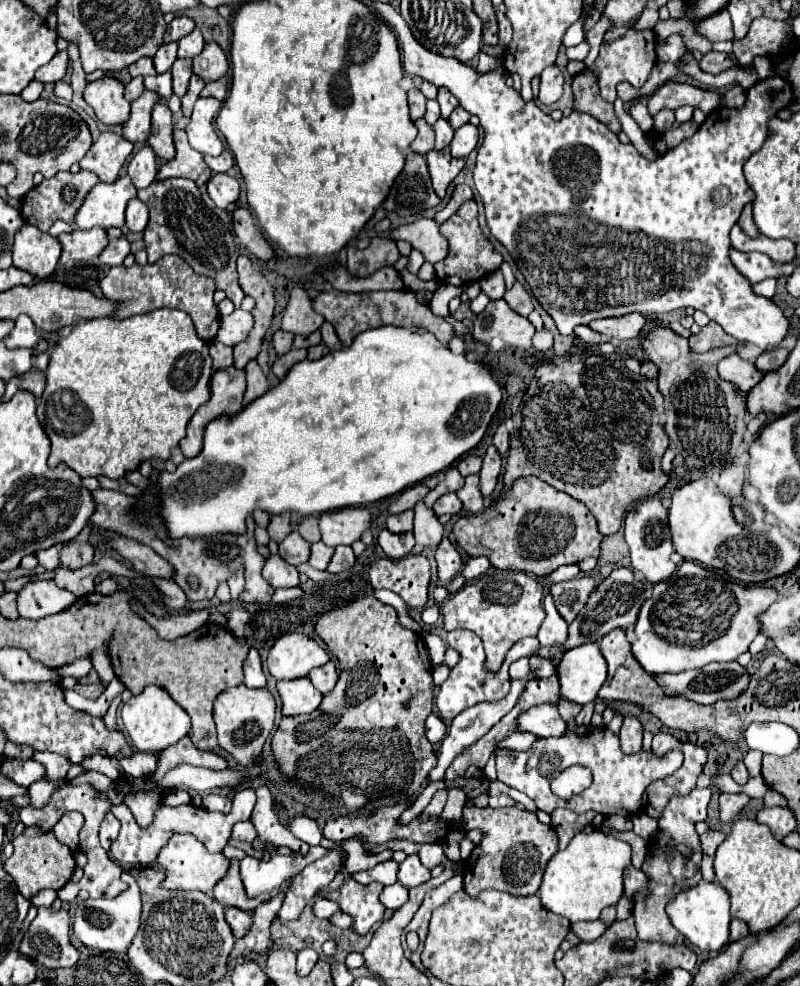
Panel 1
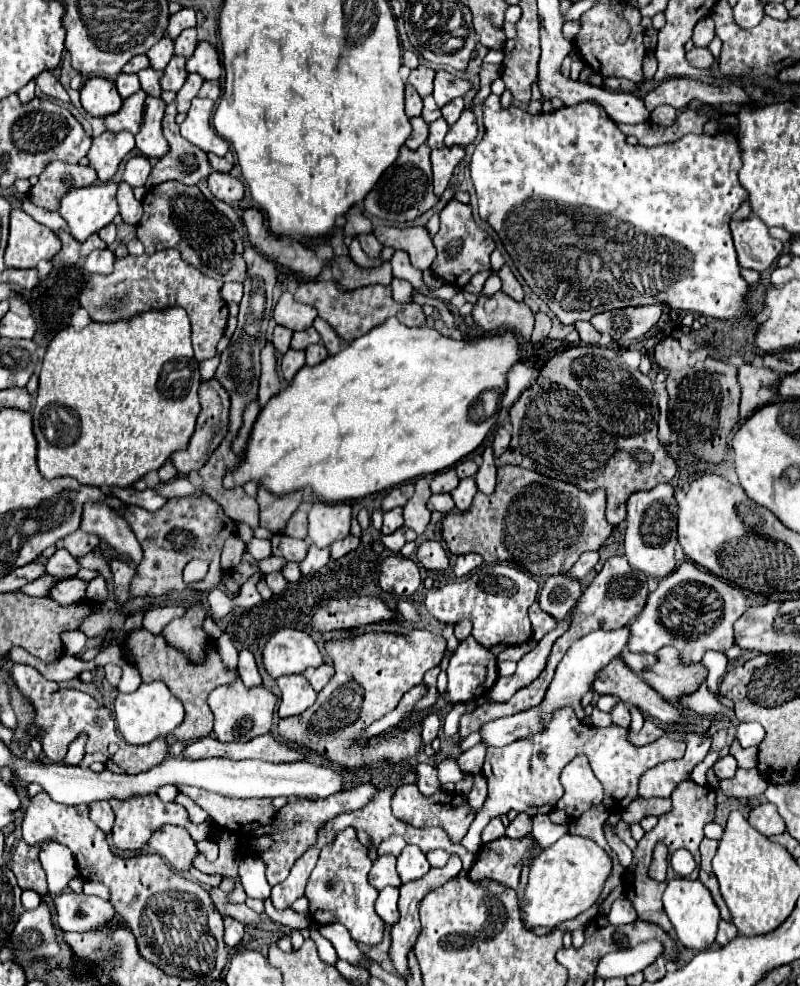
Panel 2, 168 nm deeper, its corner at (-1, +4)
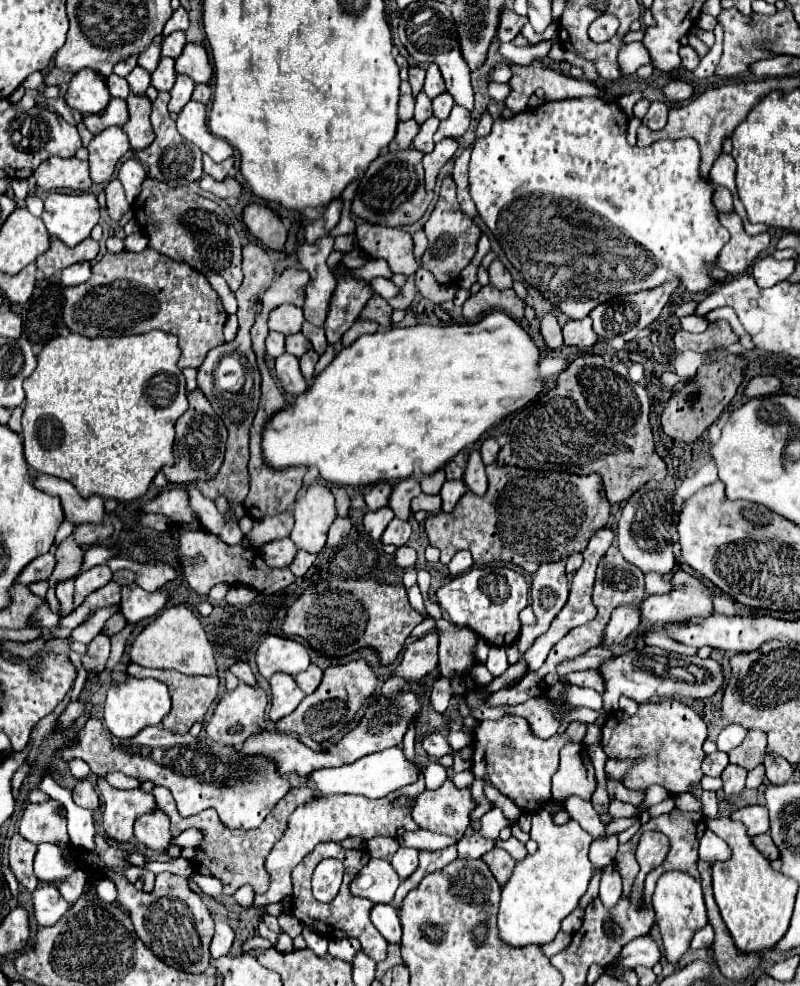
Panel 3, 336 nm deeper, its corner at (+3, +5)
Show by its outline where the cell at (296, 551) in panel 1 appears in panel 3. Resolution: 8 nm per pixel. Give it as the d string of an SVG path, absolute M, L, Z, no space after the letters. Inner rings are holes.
M286 537L286 539L266 543L264 551L262 551L262 559L266 561L266 565L282 569L294 561L296 553L298 553L298 547L294 545L294 541L290 537Z

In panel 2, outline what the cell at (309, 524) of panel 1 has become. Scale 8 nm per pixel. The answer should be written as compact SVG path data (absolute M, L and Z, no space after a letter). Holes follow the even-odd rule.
M296 510L296 514L284 526L282 534L290 538L306 538L306 530L308 530L308 516L304 510Z

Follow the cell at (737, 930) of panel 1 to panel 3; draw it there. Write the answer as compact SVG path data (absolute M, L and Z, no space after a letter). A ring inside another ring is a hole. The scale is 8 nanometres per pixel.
M706 925L704 929L700 929L694 939L692 939L692 949L698 949L698 947L710 947L714 943L714 929L712 925Z

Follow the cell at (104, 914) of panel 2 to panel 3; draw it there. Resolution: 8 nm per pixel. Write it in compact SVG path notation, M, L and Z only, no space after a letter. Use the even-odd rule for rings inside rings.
M40 885L34 893L34 917L38 925L48 927L58 923L66 911L72 907L58 891L56 885Z

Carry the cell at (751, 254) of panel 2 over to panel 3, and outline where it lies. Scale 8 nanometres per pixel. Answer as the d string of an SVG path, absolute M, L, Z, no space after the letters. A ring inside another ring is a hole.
M720 213L720 223L730 231L730 241L724 245L720 253L718 267L726 269L732 275L740 275L748 271L756 257L770 245L770 235L768 233L748 235L738 213L730 215Z

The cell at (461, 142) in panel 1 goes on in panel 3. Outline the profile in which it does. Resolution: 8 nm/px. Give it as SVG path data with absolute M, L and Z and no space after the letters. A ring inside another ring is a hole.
M454 105L452 113L448 119L440 121L440 127L438 127L438 133L434 135L434 141L442 141L446 137L452 137L452 139L458 139L466 133L466 129L470 127L470 111L466 107L460 107L460 105Z

